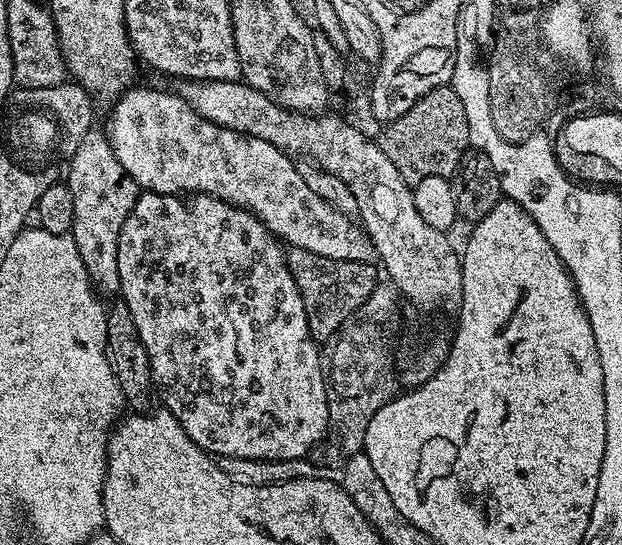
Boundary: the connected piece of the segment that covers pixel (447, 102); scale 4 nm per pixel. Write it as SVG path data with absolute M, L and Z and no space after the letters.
M451 85L439 86L422 96L398 120L387 123L378 135L382 152L390 156L390 164L402 172L402 180L414 187L426 176L442 176L451 179L456 173L462 156L470 149L470 128L466 120L466 108Z

